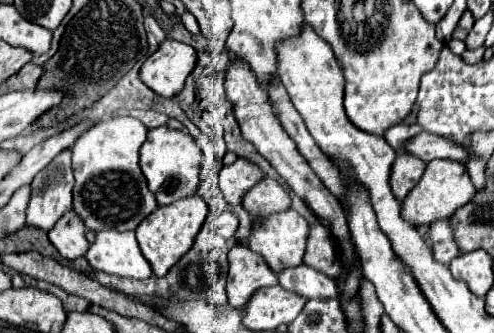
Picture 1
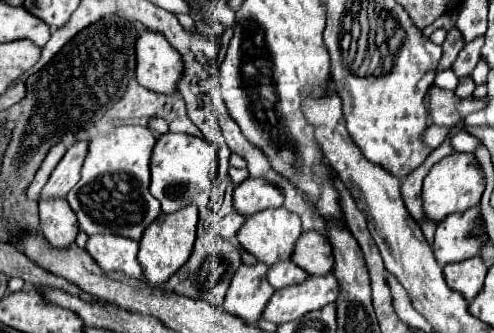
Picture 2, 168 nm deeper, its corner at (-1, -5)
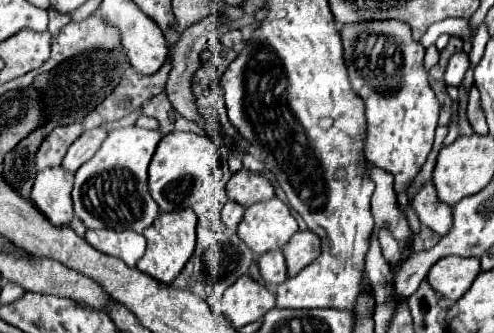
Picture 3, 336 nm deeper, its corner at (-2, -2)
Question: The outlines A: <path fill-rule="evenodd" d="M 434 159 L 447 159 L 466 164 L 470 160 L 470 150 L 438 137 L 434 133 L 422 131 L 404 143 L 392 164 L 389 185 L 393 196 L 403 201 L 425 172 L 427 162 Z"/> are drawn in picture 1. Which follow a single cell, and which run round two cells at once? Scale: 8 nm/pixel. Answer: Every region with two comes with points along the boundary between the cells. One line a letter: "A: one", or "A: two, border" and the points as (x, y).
A: two, border (400, 151), (406, 151), (417, 156), (425, 164)

